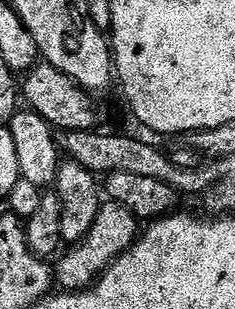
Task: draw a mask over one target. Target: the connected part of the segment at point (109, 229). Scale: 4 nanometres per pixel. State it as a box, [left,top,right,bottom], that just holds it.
[55,202,139,292]

